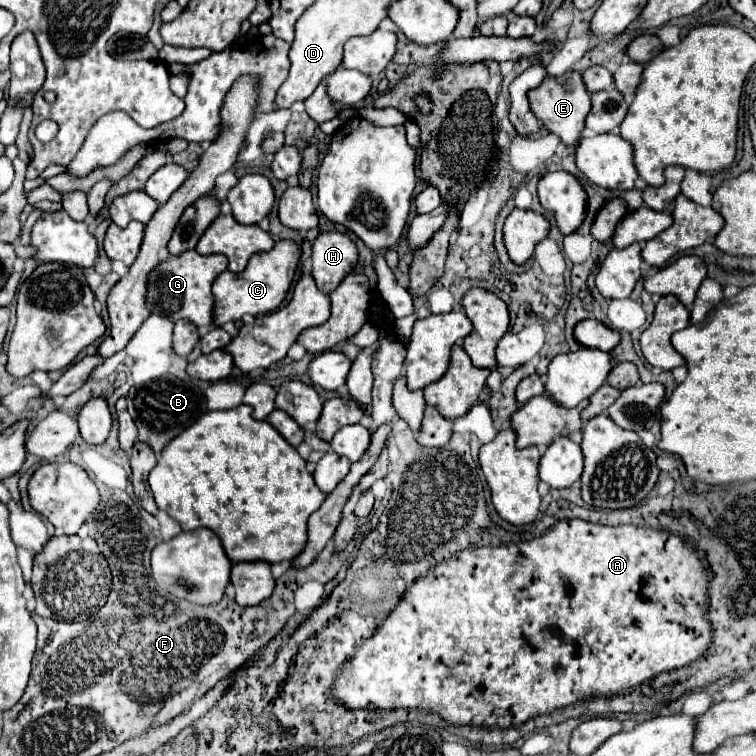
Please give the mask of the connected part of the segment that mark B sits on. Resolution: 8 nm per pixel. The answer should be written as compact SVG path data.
M166 374L164 378L152 380L140 388L130 388L126 400L128 412L138 428L138 442L146 442L156 456L160 456L164 446L174 440L184 428L192 426L202 414L206 414L206 398L198 390L198 384L174 374Z

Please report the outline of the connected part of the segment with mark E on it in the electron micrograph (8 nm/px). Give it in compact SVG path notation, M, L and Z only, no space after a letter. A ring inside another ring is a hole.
M570 70L560 78L546 76L540 86L530 90L528 98L530 98L530 106L532 106L534 116L544 124L544 128L548 132L558 134L564 144L572 144L572 146L578 144L580 132L584 128L584 118L590 112L590 94L584 88L580 72Z

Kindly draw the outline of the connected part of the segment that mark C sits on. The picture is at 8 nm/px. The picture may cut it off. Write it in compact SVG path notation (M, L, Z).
M278 240L272 250L254 254L254 258L250 258L242 274L230 274L230 272L220 274L212 284L212 294L216 300L214 324L222 326L228 320L234 320L234 322L242 320L244 314L258 316L258 314L276 310L284 302L290 290L300 256L302 256L302 248L294 240Z

